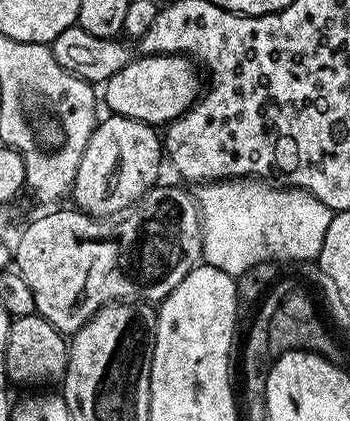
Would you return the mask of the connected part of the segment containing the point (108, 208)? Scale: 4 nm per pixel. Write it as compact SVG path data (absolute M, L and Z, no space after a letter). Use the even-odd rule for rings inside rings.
M107 117L106 121L98 120L93 128L71 190L72 204L90 217L110 218L124 213L158 184L161 161L163 165L163 141L154 126L126 117Z

